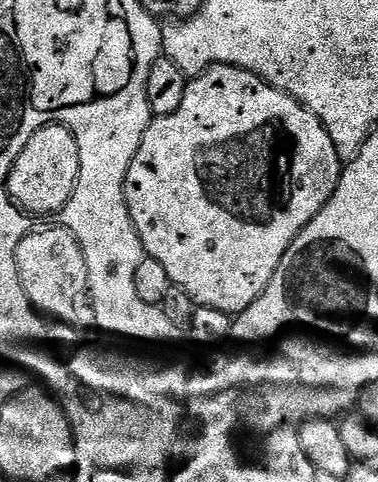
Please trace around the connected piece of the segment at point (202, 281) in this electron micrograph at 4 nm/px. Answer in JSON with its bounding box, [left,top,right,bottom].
[125,64,343,315]

